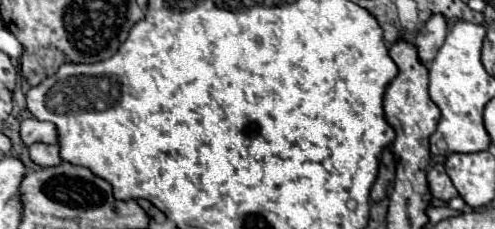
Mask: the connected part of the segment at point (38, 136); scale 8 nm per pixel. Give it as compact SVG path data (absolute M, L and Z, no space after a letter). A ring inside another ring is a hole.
M29 117L21 121L21 141L29 147L33 143L55 143L57 141L57 131L53 123L37 121L35 117Z

